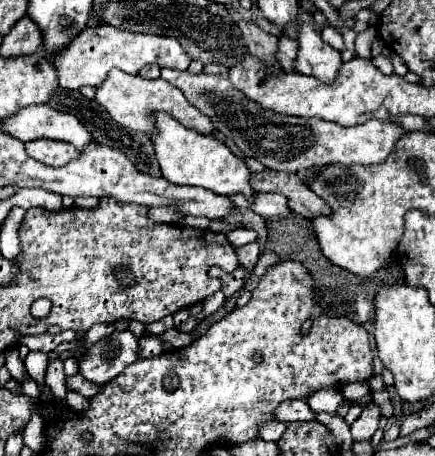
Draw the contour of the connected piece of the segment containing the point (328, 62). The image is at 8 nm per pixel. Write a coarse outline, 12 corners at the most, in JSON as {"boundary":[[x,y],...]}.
{"boundary":[[313,24],[297,26],[295,70],[331,82],[341,54]]}

